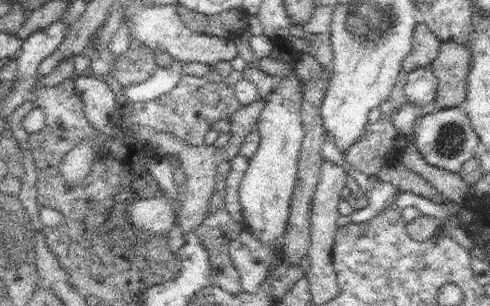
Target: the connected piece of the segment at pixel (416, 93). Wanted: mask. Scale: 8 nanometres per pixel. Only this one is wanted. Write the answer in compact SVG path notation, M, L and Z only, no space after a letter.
M417 68L407 76L405 84L405 98L407 104L415 106L425 106L427 102L437 98L437 80L433 76L431 68Z

